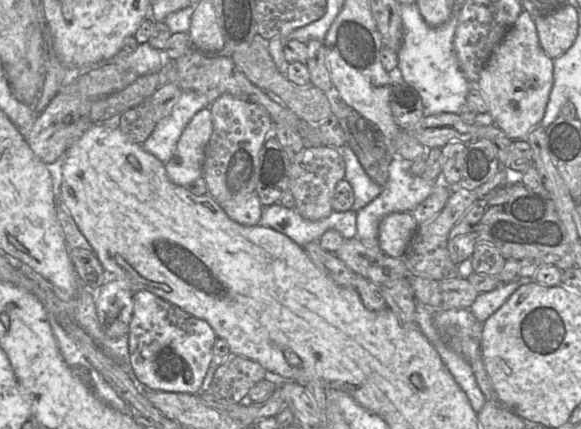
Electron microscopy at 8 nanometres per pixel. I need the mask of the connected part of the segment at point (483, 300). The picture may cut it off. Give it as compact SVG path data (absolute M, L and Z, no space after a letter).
M533 277L519 278L500 284L493 291L479 293L469 310L479 322L484 323L521 285L531 281L533 281Z

